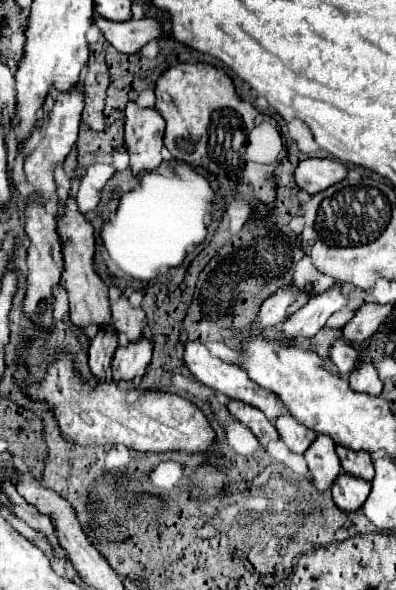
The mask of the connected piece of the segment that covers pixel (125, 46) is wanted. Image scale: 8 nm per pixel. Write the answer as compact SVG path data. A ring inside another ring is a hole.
M95 18L93 24L101 30L105 40L123 54L135 54L147 42L159 38L161 26L153 18L141 20L127 20L127 22L111 22L105 18Z

